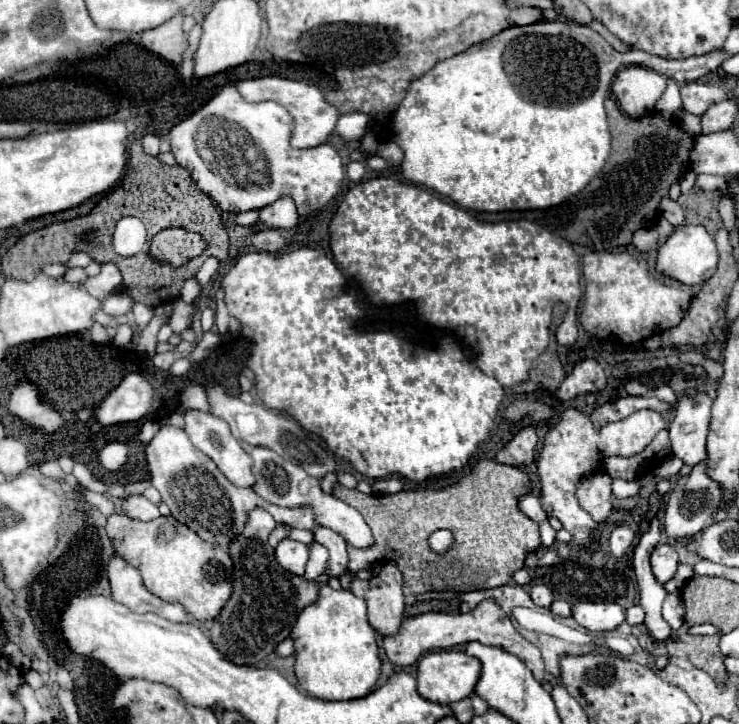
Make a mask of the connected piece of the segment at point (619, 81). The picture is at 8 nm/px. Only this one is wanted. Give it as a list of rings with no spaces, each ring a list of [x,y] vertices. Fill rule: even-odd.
[[[627,66],[613,80],[613,94],[631,118],[655,112],[655,102],[667,87],[666,78],[645,66]]]

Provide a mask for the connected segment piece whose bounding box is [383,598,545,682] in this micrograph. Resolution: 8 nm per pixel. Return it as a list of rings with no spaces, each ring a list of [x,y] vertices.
[[[495,598],[483,600],[479,602],[477,608],[473,608],[467,614],[447,614],[447,612],[427,612],[427,614],[419,614],[419,616],[411,616],[407,618],[399,632],[393,636],[385,636],[383,640],[383,648],[387,658],[397,664],[397,666],[411,666],[413,662],[417,662],[417,658],[429,650],[447,650],[459,644],[467,644],[479,640],[481,644],[487,646],[499,646],[503,650],[507,650],[509,654],[515,654],[531,672],[533,676],[543,682],[545,676],[545,668],[543,668],[543,658],[537,646],[533,646],[531,642],[527,642],[511,624],[509,616],[501,610],[499,602],[495,602]]]

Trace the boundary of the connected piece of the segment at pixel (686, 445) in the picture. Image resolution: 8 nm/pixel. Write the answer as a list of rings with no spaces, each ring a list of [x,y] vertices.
[[[689,392],[677,402],[677,414],[669,428],[673,454],[685,464],[699,464],[707,458],[705,438],[711,420],[711,398],[705,392]]]

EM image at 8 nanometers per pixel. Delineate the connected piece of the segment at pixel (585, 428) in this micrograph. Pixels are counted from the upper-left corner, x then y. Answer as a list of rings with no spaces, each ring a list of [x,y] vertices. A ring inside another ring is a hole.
[[[565,408],[563,414],[559,416],[559,422],[553,424],[545,438],[543,438],[543,448],[537,458],[537,476],[541,484],[541,494],[539,502],[541,508],[555,516],[563,528],[571,534],[571,548],[577,550],[587,550],[595,552],[599,550],[599,538],[593,534],[599,532],[601,524],[595,522],[581,506],[575,496],[581,480],[593,476],[595,472],[603,472],[603,462],[609,456],[635,456],[647,448],[647,444],[657,436],[657,432],[669,428],[669,420],[665,420],[659,412],[655,410],[639,410],[627,416],[625,420],[613,422],[597,430],[589,416],[579,412],[577,408]]]

